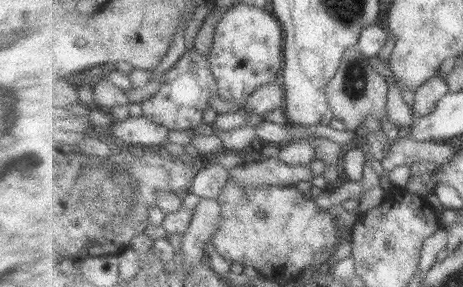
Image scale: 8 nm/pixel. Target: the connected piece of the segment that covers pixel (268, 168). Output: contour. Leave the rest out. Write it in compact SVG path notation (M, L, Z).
M279 157L256 159L229 171L231 171L231 179L237 179L245 187L290 187L300 182L309 182L314 178L309 163L289 165Z

